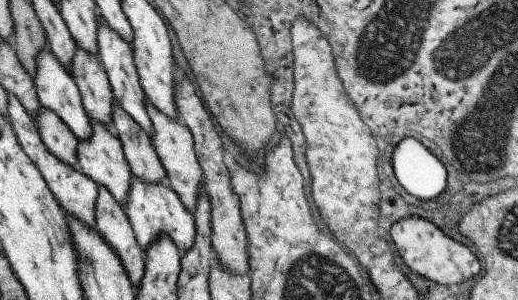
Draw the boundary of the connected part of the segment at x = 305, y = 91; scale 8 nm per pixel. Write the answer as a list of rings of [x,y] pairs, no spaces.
[[[296,19],[294,23],[292,23],[292,43],[294,43],[294,83],[296,89],[293,91],[293,100],[291,103],[292,111],[295,115],[295,118],[298,119],[298,123],[300,127],[302,127],[302,131],[307,143],[306,148],[306,157],[307,164],[309,167],[310,175],[312,176],[312,199],[318,207],[318,211],[320,211],[320,219],[324,221],[324,225],[328,227],[328,229],[333,233],[334,236],[341,242],[344,241],[345,245],[350,245],[352,249],[354,249],[354,253],[356,255],[360,255],[362,251],[366,251],[366,249],[370,249],[372,247],[372,243],[376,241],[378,243],[378,237],[372,237],[372,231],[376,233],[376,221],[378,221],[378,203],[380,203],[380,187],[378,187],[378,171],[376,171],[376,159],[378,159],[378,147],[376,147],[376,140],[374,136],[370,133],[370,128],[362,123],[361,115],[359,114],[358,108],[354,107],[354,104],[350,101],[350,96],[347,94],[347,91],[344,89],[342,80],[339,78],[339,75],[336,71],[336,64],[334,55],[332,55],[332,51],[330,51],[330,45],[328,45],[328,39],[312,25],[312,23],[308,23],[306,19]]]

